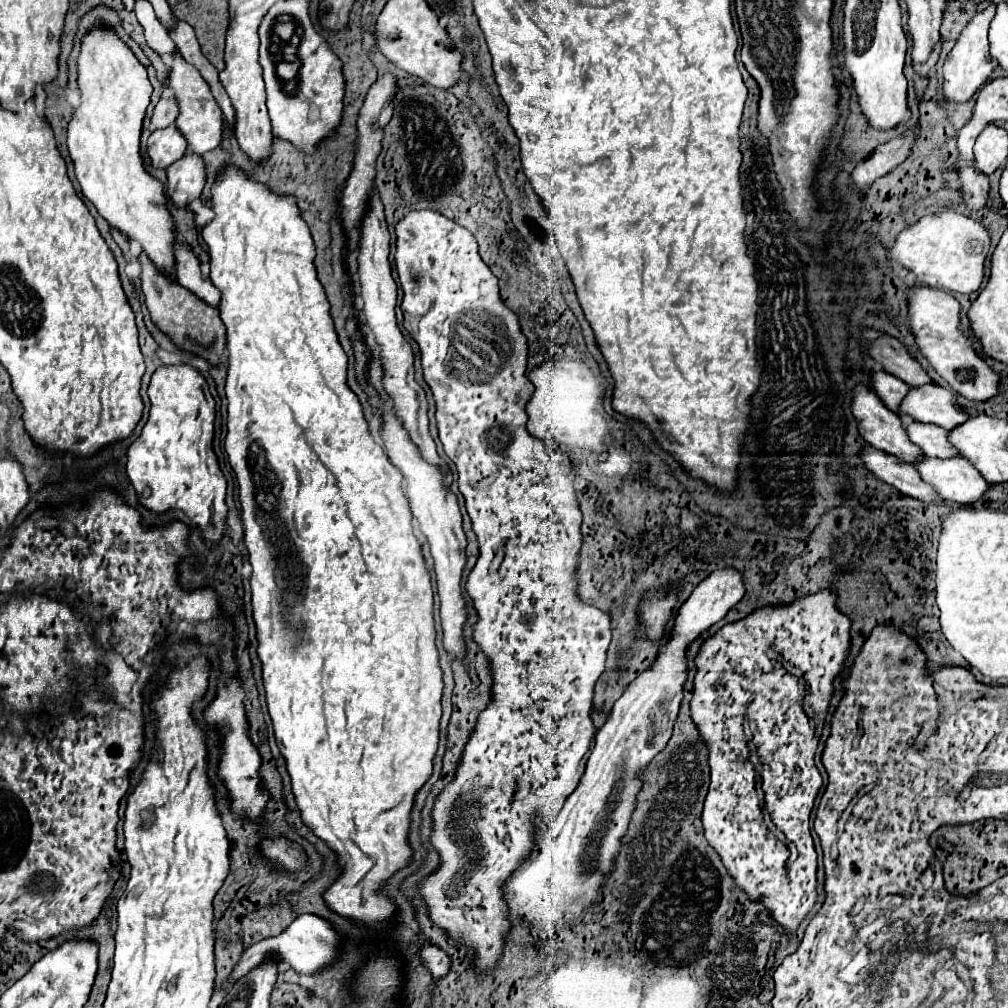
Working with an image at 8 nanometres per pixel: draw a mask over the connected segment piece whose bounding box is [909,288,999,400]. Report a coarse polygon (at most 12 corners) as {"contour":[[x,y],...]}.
{"contour":[[909,292],[917,346],[969,400],[999,394],[999,374],[959,330],[957,298]]}

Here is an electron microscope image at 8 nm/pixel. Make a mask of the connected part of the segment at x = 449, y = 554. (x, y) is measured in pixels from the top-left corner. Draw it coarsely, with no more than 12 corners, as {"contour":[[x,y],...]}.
{"contour":[[373,350],[369,382],[385,402],[387,456],[435,560],[443,646],[465,660],[461,594],[467,536],[451,490],[421,462],[381,390]]}

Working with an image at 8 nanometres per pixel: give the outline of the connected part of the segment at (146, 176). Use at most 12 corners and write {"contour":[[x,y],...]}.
{"contour":[[85,36],[67,146],[81,192],[175,278],[175,222],[139,144],[147,72]]}

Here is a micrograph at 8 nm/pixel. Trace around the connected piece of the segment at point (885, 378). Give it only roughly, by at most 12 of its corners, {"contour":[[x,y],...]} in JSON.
{"contour":[[887,372],[873,374],[873,390],[897,412],[909,386]]}

